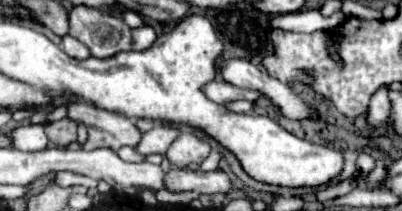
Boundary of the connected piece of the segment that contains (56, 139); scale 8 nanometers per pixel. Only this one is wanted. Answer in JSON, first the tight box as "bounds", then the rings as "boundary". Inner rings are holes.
{"bounds":[46,120,76,148],"boundary":[[[58,120],[58,122],[48,122],[46,124],[46,136],[52,146],[56,148],[66,148],[70,142],[74,142],[76,136],[76,122],[74,120]]]}

